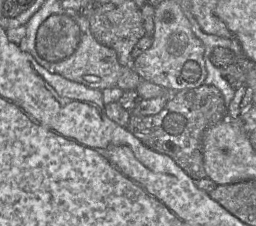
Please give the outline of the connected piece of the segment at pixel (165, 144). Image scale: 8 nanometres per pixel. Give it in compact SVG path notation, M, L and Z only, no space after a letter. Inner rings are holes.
M203 84L173 92L164 108L154 115L130 115L126 128L150 149L170 156L193 180L207 177L202 155L204 132L227 117L228 106L220 90Z

